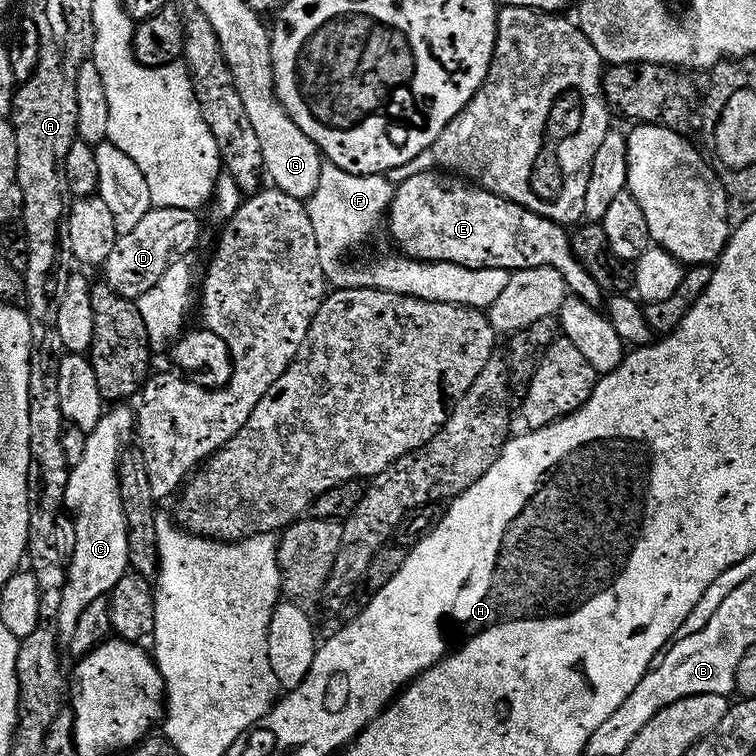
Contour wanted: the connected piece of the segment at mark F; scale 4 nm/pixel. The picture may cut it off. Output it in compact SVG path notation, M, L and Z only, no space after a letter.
M325 163L320 169L320 181L314 194L306 201L314 235L318 238L318 254L324 277L329 285L349 288L381 288L387 292L406 294L443 304L467 304L470 308L487 310L506 290L511 272L501 268L463 268L457 264L437 264L414 260L395 254L389 260L380 260L373 268L347 268L344 259L351 248L364 244L385 223L392 205L394 184L387 175L355 176L346 170Z

